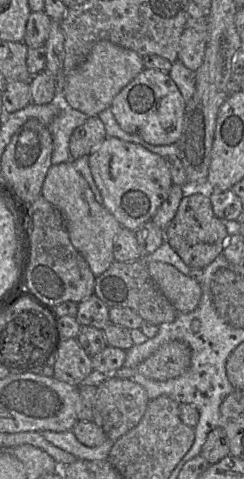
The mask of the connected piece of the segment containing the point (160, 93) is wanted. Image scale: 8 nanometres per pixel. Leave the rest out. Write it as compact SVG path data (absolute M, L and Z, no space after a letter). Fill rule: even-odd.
M144 68L114 97L110 108L125 132L136 134L151 145L170 145L181 136L185 106L186 102L169 72Z

